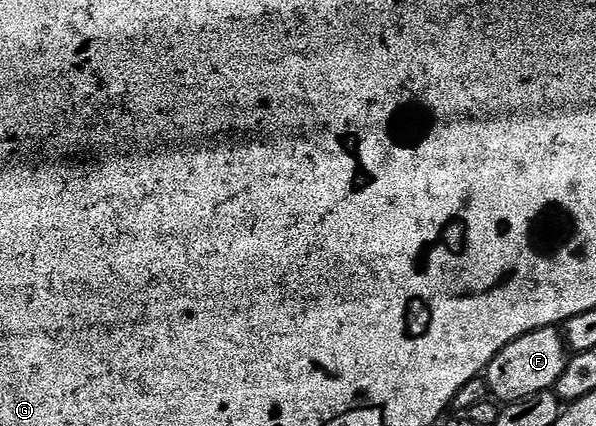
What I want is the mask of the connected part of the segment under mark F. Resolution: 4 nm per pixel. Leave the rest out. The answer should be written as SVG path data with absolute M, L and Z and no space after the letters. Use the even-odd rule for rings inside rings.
M557 327L535 329L504 347L489 362L483 372L483 378L489 385L489 394L502 404L514 403L517 399L531 397L535 393L554 390L563 377L571 355L567 350L564 334Z

